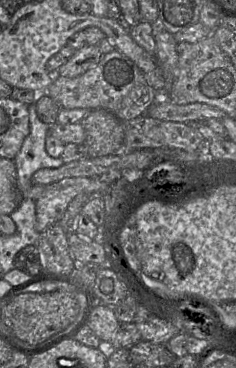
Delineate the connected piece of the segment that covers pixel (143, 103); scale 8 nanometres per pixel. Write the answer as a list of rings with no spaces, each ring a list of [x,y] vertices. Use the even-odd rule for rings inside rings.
[[[115,49],[104,54],[100,62],[80,76],[69,78],[54,74],[54,81],[46,93],[65,109],[104,109],[121,121],[144,114],[156,103],[156,91],[146,81],[142,71],[127,56]]]

